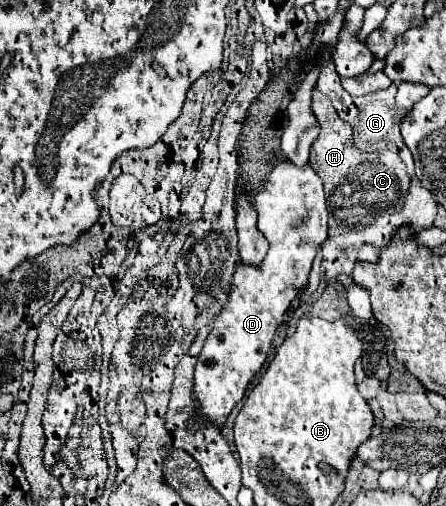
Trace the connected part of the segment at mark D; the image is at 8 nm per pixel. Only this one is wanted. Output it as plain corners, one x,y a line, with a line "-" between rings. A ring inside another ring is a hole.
291,162
277,164
273,168
273,172
267,176
263,188
253,196
253,204
259,212
259,230
269,240
269,250
267,250
263,262
257,266
237,262
235,274
231,280
229,300
227,300
225,308
209,324
211,332
205,338
205,344
203,344
203,350
199,354
199,362
195,364
195,374
193,374
195,384
193,384
191,400
195,404
195,412
187,420
189,430
207,428
207,422
213,424
215,428
221,428
225,424
229,412
243,398
251,380
261,372
261,368
267,360
269,348
271,348
273,334
275,334
277,326
283,322
285,312
291,306
291,302
295,300
295,296
305,288
313,258
315,258
319,246
327,240
329,212
327,212
325,194
323,194
323,182
317,176
317,172
311,170
309,164
303,168
297,168

